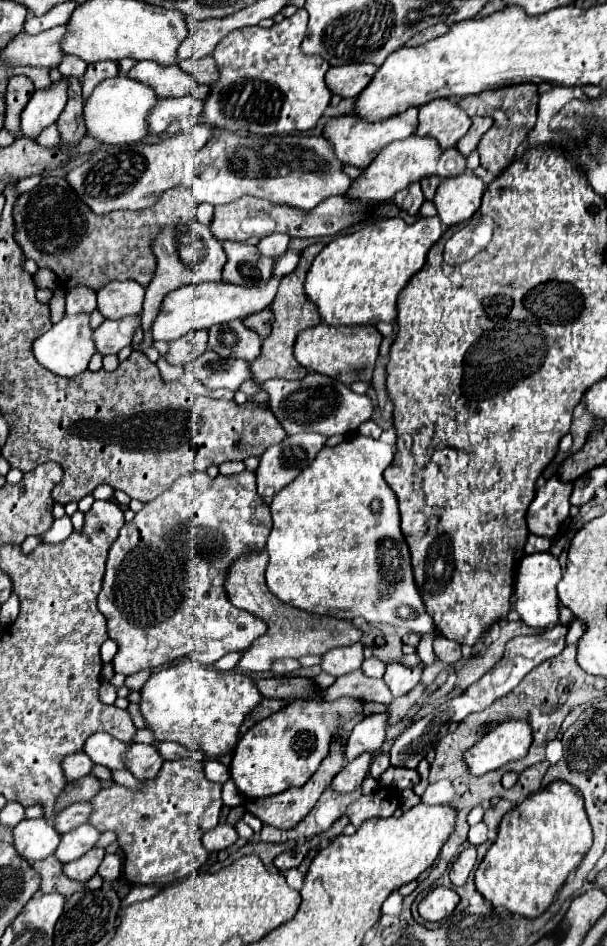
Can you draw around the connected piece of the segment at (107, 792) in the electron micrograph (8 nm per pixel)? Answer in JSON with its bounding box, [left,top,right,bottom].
[90,758,222,886]

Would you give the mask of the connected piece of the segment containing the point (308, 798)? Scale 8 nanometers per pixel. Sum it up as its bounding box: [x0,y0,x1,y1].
[246,740,344,828]

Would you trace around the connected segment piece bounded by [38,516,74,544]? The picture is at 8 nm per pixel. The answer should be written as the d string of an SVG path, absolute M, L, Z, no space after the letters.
M64 516L64 518L54 520L52 526L50 526L50 530L46 534L40 534L38 540L40 540L40 544L60 544L60 542L64 542L72 534L72 530L74 528L72 528L70 518Z

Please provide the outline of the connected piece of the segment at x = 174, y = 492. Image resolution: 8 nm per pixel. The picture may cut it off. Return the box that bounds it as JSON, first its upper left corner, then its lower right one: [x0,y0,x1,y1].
[98,470,272,676]

